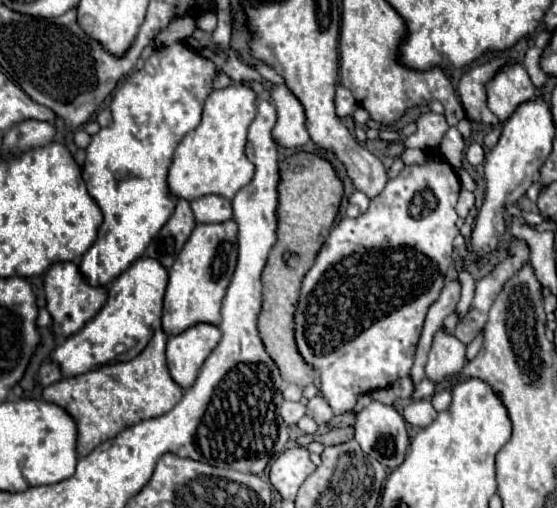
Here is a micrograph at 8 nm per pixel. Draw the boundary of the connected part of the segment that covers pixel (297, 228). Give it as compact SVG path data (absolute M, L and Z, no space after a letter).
M295 152L293 156L289 156L287 160L281 162L281 182L279 182L279 238L275 244L275 250L279 252L271 252L267 266L263 270L263 310L259 314L259 334L263 338L263 344L267 348L267 352L271 354L271 358L275 360L275 364L279 366L283 380L287 382L295 382L299 386L307 386L315 380L315 368L311 364L307 364L303 360L303 356L297 350L295 344L295 310L297 310L297 302L299 302L299 292L301 292L301 282L307 274L307 270L311 268L311 264L315 262L321 246L325 244L335 216L339 212L339 204L343 198L343 182L337 176L333 164L325 158L321 158L319 154L313 152Z

